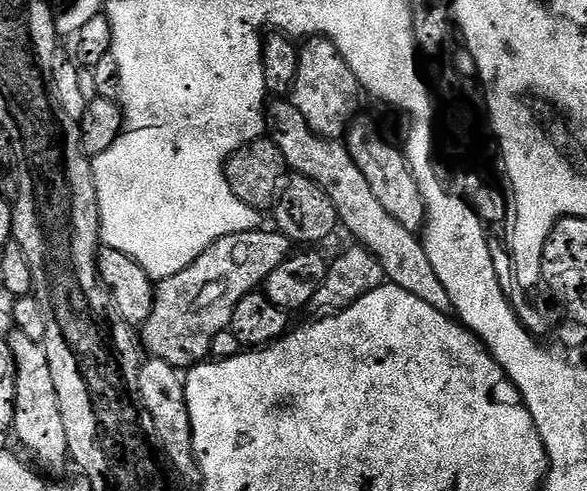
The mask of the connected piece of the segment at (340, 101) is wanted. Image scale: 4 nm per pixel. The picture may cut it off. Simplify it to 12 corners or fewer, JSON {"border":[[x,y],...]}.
{"border":[[331,40],[302,42],[293,100],[319,137],[356,116],[358,74]]}

